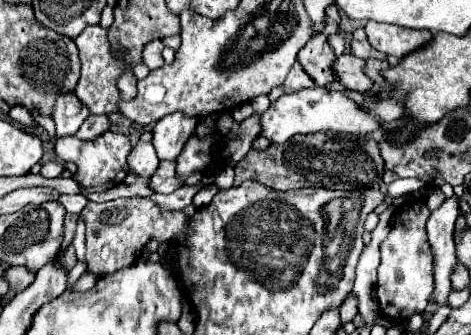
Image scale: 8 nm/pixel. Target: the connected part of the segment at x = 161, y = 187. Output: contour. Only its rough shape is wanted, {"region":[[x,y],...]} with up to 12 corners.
{"region":[[162,161],[150,177],[154,193],[172,193],[180,187],[174,161]]}

